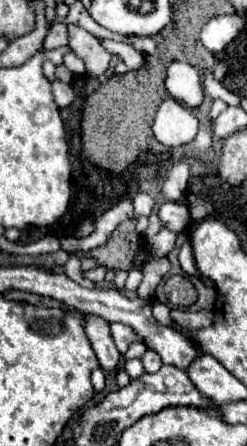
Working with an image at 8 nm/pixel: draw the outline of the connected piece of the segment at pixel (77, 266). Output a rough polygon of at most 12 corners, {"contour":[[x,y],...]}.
{"contour":[[71,256],[65,264],[65,274],[73,282],[93,288],[91,280],[81,272],[81,260]]}

